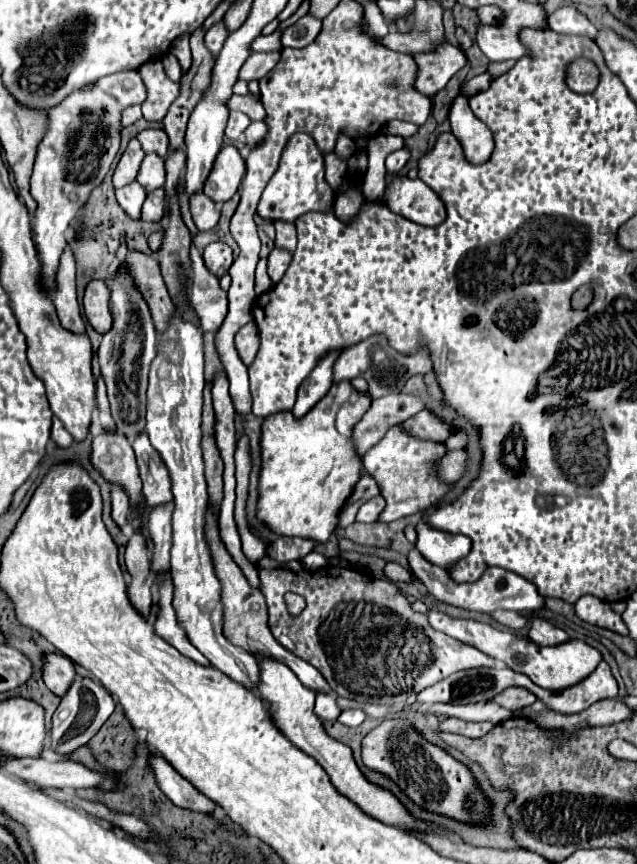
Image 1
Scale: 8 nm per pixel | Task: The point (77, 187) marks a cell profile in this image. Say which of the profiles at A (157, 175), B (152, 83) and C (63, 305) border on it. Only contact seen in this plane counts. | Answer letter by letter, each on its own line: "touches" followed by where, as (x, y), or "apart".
A: apart
B: touches (145, 85)
C: touches (57, 270)

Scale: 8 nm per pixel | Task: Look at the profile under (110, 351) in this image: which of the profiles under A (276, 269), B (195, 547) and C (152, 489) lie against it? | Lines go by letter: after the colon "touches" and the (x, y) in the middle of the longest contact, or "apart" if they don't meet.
A: apart
B: touches (147, 383)
C: touches (138, 435)

